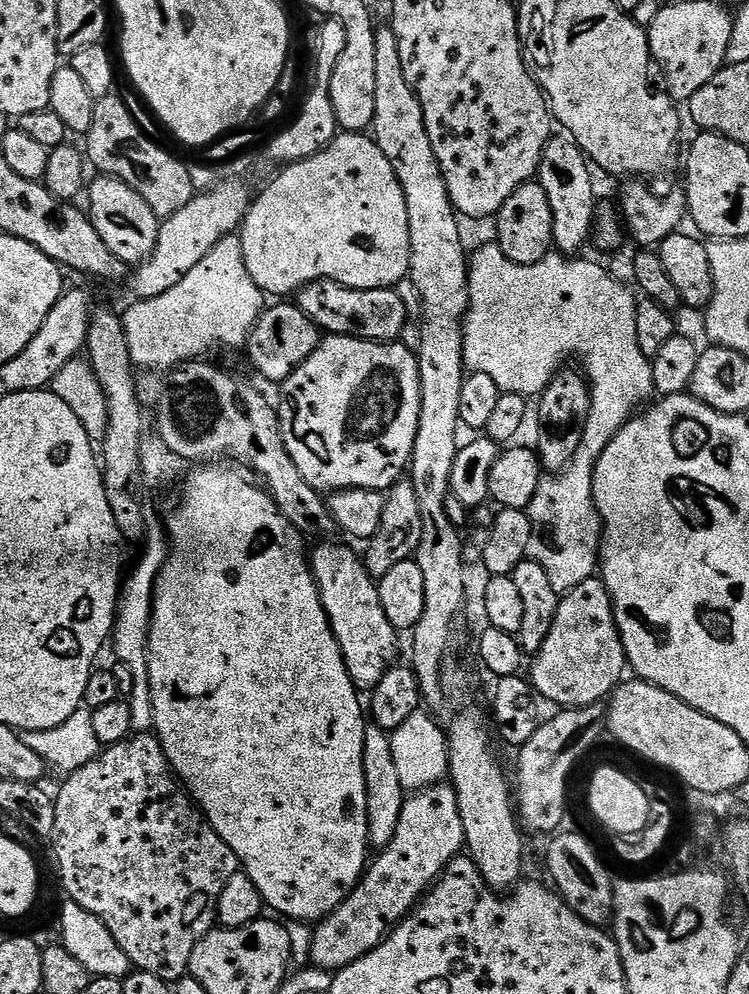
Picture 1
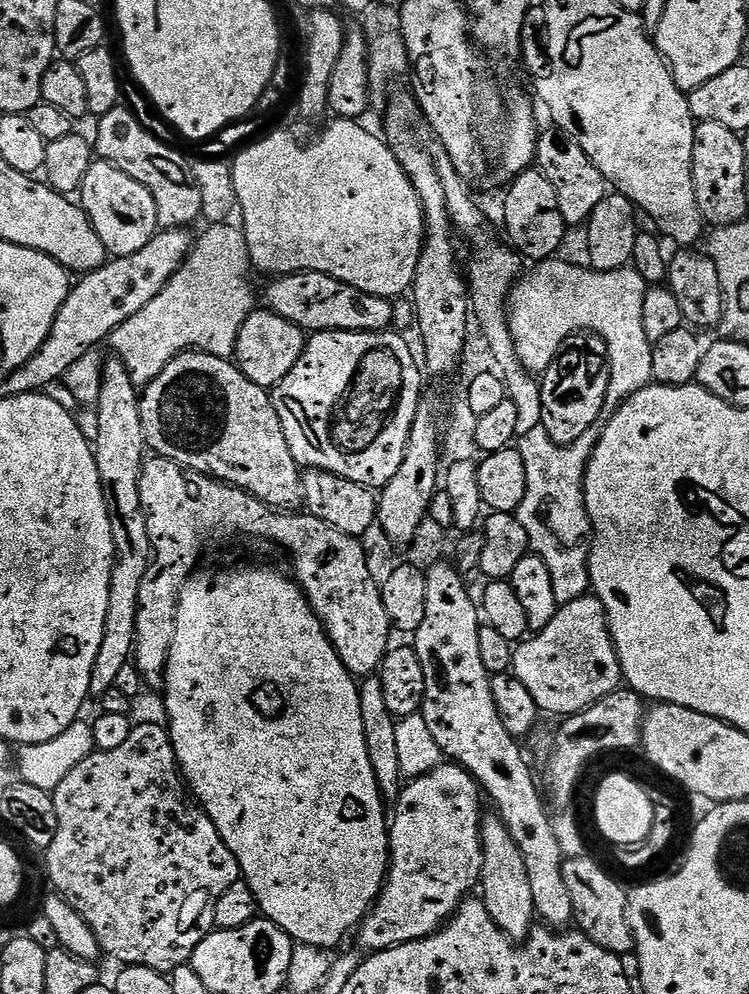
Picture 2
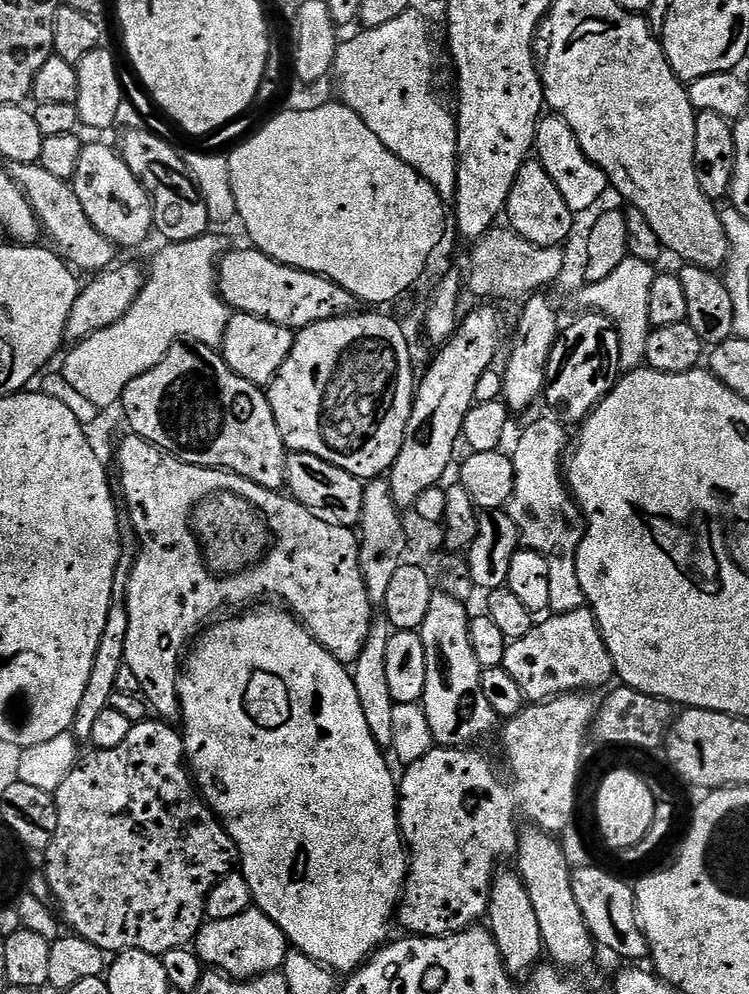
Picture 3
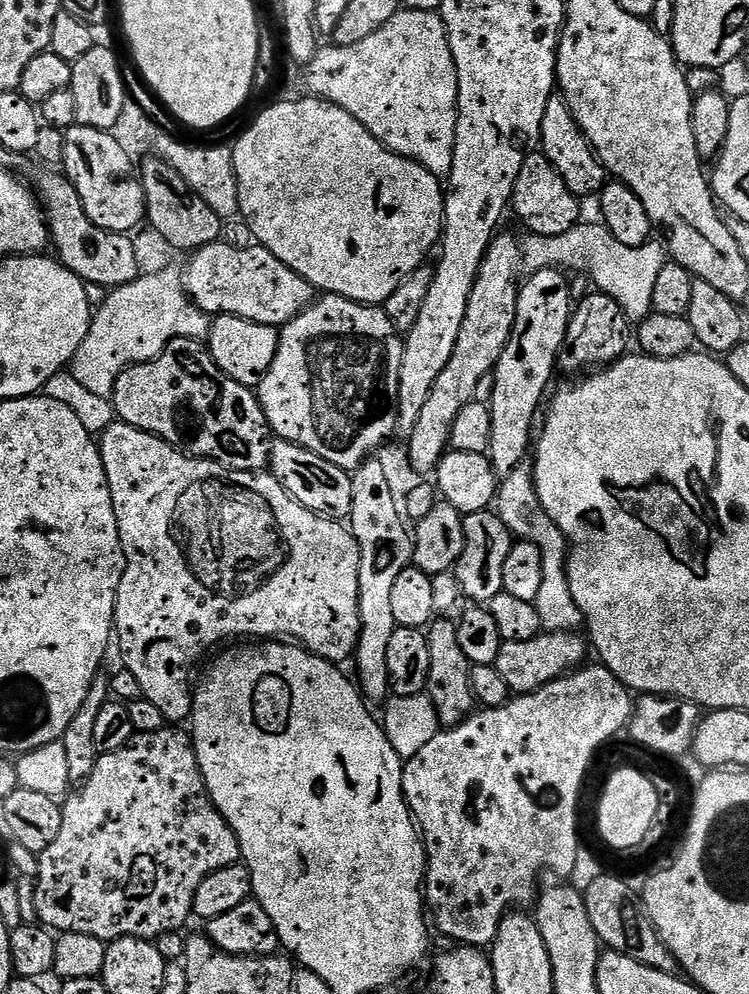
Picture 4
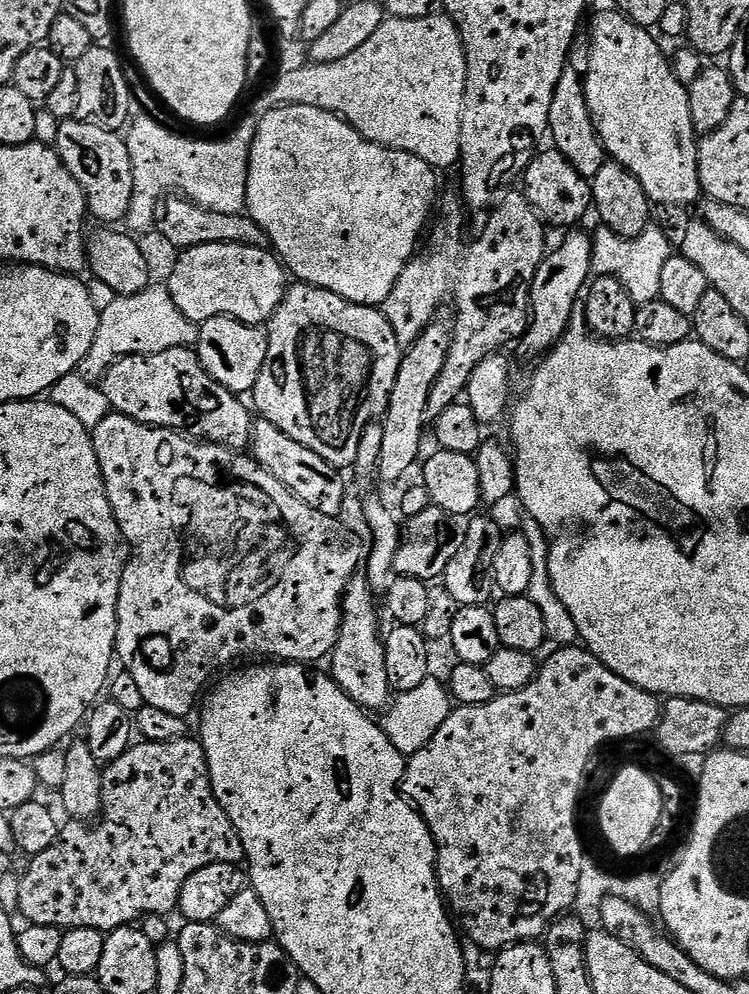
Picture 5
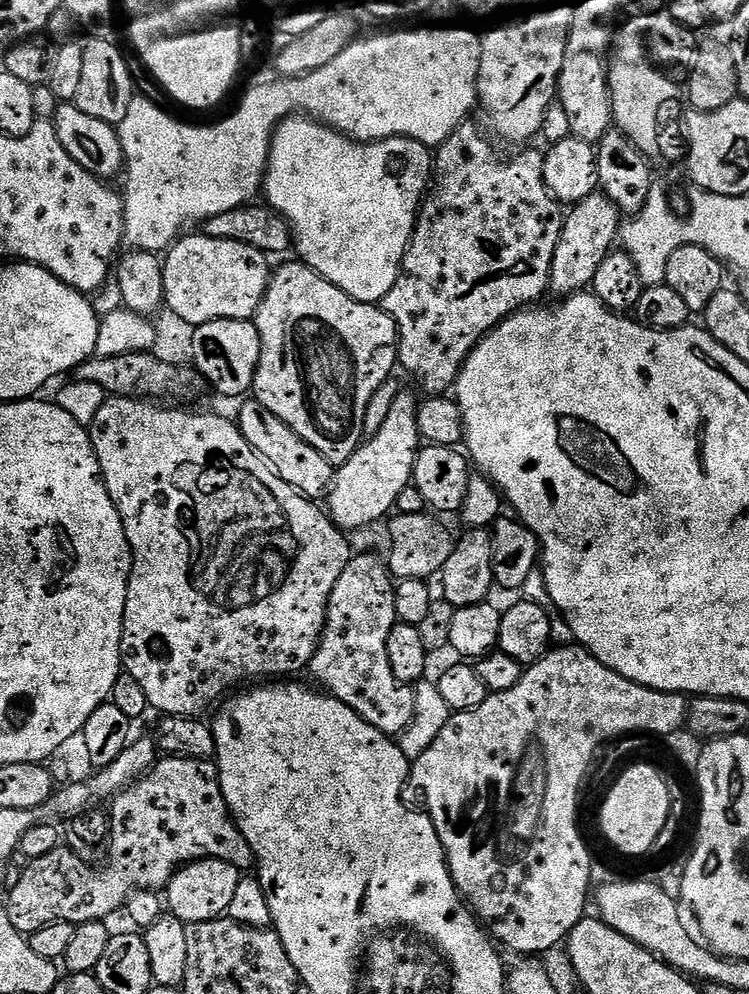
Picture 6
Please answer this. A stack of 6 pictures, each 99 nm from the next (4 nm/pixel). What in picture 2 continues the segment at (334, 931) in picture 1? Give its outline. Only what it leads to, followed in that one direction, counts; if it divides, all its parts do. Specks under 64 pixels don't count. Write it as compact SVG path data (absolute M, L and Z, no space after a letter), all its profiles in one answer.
M441 762L434 770L411 777L401 787L400 798L394 804L396 813L390 816L388 878L379 898L358 925L361 949L381 952L395 944L431 936L464 903L471 893L468 891L479 885L480 800L480 785L455 762Z

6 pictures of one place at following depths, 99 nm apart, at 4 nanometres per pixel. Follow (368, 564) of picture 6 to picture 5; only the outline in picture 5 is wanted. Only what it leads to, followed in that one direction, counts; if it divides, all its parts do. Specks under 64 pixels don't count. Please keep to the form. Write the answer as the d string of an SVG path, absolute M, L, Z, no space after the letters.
M367 575L353 576L352 581L346 586L342 602L342 626L338 642L330 657L330 663L332 663L330 675L336 685L361 708L384 710L390 703L393 691L390 678L386 678L386 654L382 628L380 632L381 609L378 607L377 597L375 600L372 595L374 595L374 589Z

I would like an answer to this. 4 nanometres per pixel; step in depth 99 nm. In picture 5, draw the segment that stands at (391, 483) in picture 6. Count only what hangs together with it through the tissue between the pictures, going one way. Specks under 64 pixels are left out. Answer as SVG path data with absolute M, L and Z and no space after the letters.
M437 318L426 326L426 330L414 343L401 355L398 366L398 378L394 378L394 390L388 399L388 411L382 420L380 433L380 451L378 453L378 476L384 480L400 480L412 468L416 459L419 461L420 443L424 440L424 420L429 419L428 399L434 382L438 382L438 374L442 374L442 366L446 366L446 358L450 354L452 345L453 325L448 324L443 318Z

